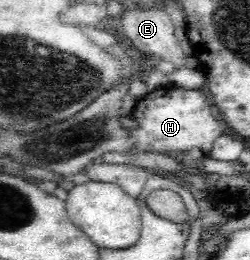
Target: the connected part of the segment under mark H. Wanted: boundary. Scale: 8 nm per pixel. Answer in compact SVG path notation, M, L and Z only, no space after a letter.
M169 82L165 87L147 94L136 104L131 117L139 122L140 127L132 132L138 144L147 151L163 154L180 151L183 158L177 160L187 168L194 168L195 160L209 157L213 145L224 135L224 126L202 89L186 90Z

